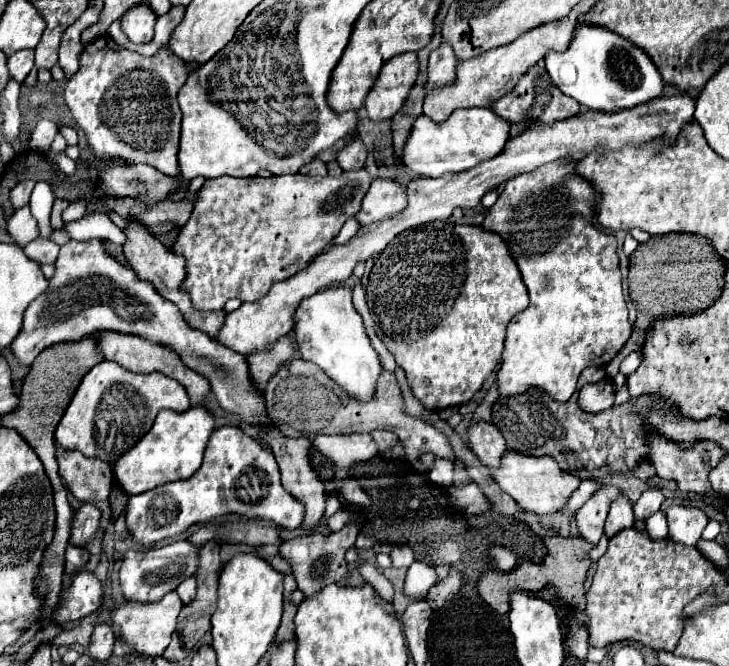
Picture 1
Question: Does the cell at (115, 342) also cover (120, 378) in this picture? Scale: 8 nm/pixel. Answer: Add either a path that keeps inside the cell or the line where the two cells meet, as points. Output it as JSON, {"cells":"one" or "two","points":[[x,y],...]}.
{"cells":"two","points":[[104,360],[118,363],[121,367],[130,369],[135,373],[164,373],[167,377],[175,379],[175,381]]}

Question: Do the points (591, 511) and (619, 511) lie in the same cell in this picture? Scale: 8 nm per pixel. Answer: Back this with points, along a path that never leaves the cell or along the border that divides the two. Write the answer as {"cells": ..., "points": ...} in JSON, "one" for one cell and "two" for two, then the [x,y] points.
{"cells":"two","points":[[604,534],[604,526],[610,506],[612,502],[618,496],[620,496],[621,493]]}

